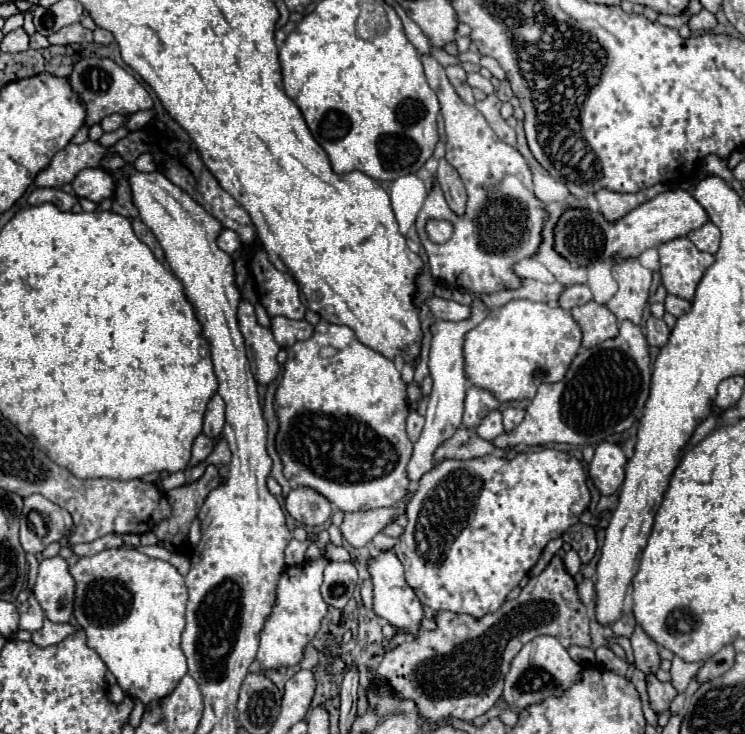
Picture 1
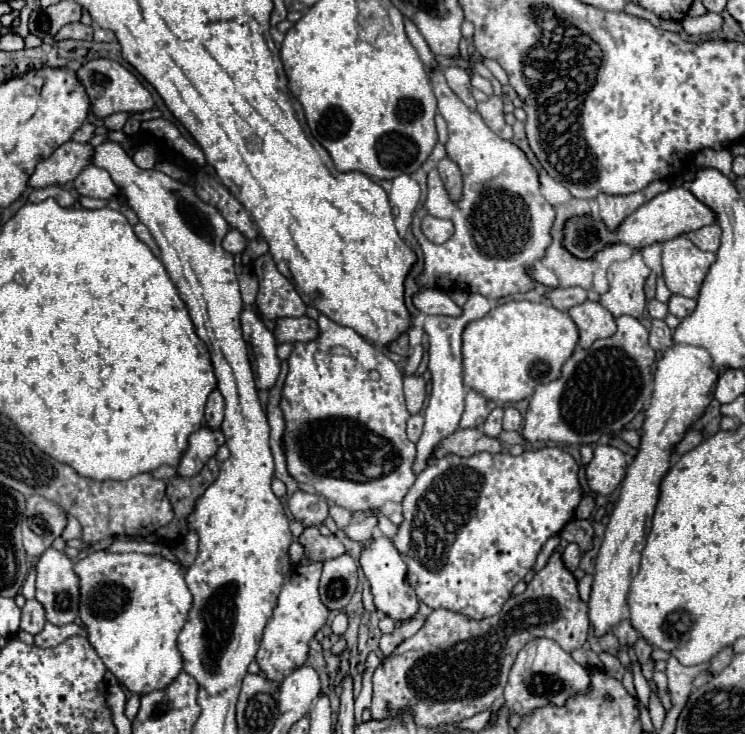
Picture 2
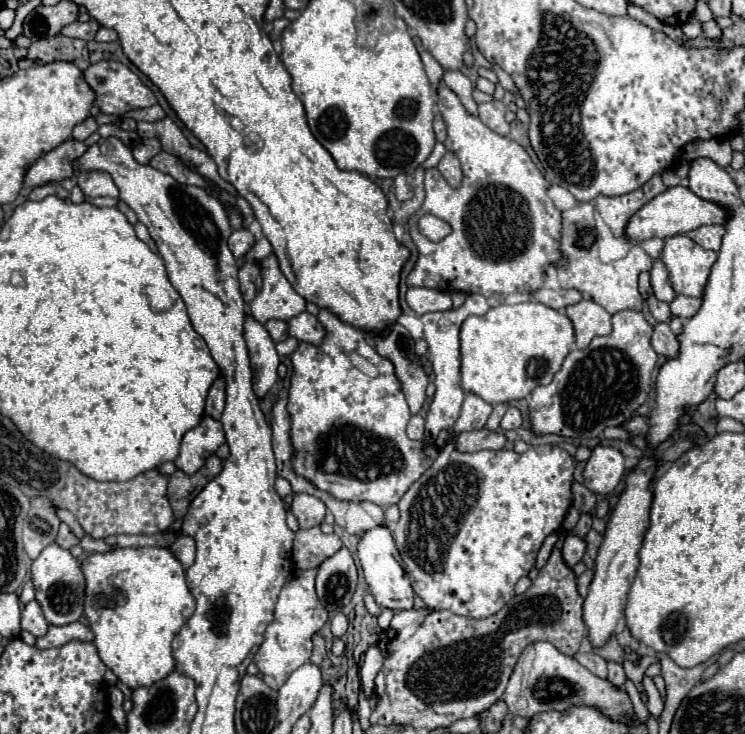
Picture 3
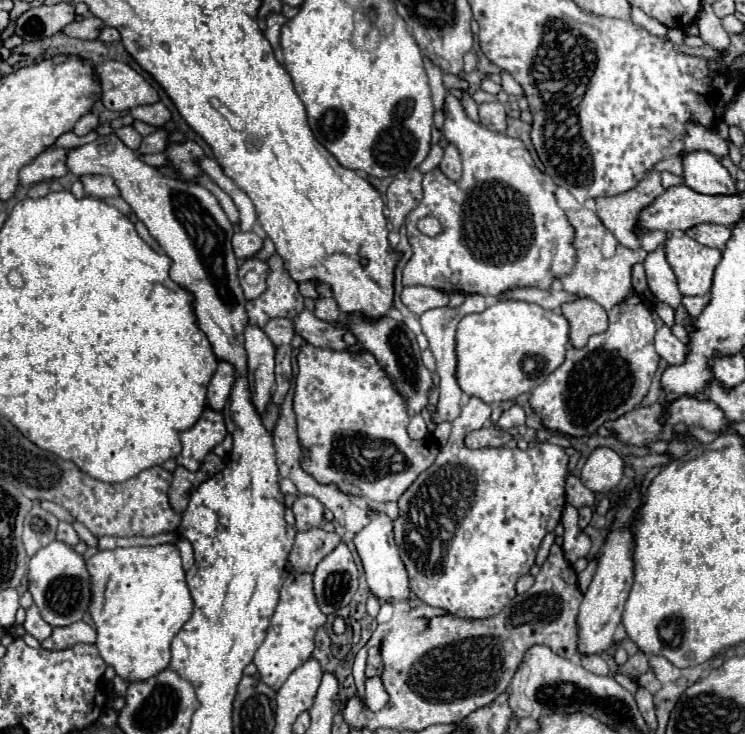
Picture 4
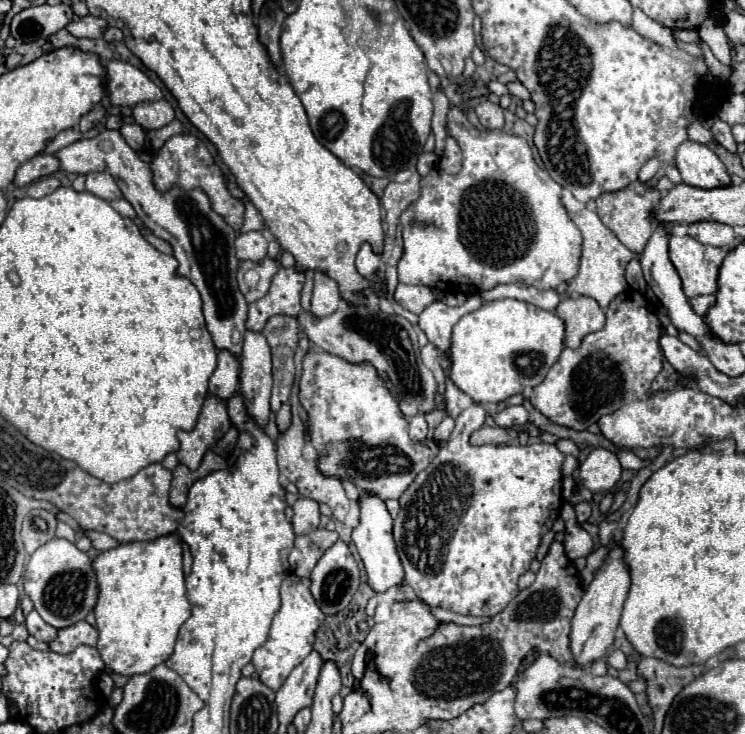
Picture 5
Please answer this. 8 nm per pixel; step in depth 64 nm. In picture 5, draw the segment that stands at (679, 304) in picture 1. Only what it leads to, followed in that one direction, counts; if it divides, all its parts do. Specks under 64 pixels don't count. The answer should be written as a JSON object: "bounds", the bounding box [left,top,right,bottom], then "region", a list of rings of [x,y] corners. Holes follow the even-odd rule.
{"bounds":[688,294,714,316],"region":[[[710,294],[710,296],[696,296],[696,298],[690,298],[688,302],[690,302],[692,310],[694,310],[698,316],[704,316],[706,310],[714,304],[714,296],[712,296],[712,294]]]}

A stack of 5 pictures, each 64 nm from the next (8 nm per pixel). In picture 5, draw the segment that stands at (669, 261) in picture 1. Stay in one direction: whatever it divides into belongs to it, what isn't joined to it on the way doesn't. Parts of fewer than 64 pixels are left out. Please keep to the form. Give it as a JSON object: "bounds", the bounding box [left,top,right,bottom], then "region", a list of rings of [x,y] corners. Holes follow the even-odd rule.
{"bounds":[668,236,726,298],"region":[[[670,236],[668,252],[688,298],[716,292],[718,268],[726,256],[726,250],[704,246],[692,236]]]}

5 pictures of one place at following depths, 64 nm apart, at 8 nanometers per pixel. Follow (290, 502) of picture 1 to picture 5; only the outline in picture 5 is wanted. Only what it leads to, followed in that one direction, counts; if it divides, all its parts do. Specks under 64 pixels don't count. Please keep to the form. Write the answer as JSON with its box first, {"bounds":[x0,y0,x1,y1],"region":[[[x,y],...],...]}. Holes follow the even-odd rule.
{"bounds":[292,498,320,534],"region":[[[298,498],[294,508],[294,518],[292,518],[292,528],[294,534],[308,534],[320,526],[320,506],[316,500],[310,498]]]}

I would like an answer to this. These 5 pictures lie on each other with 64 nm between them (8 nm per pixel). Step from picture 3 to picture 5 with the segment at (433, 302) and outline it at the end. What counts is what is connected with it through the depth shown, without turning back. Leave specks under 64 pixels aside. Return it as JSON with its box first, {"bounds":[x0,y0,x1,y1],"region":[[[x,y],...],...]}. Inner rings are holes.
{"bounds":[394,284,440,314],"region":[[[400,284],[396,288],[394,298],[398,304],[402,304],[406,310],[414,314],[420,314],[428,304],[440,300],[438,294],[428,286],[406,286],[406,284]]]}

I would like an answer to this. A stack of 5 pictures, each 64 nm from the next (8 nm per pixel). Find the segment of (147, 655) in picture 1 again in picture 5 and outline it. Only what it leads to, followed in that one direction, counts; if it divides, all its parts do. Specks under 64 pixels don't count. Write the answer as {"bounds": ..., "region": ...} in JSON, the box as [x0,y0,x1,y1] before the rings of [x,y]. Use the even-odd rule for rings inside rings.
{"bounds":[92,534,190,676],"region":[[[176,534],[152,542],[130,542],[102,552],[92,568],[98,580],[98,602],[94,606],[98,628],[98,652],[108,668],[122,676],[148,674],[164,664],[180,626],[190,618],[190,600],[182,572],[182,546]]]}

